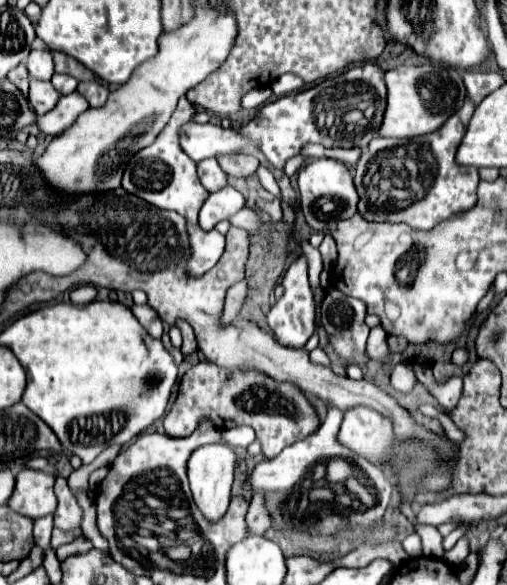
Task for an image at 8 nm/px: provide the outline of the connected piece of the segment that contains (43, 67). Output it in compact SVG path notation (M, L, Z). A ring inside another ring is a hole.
M38 37L31 44L30 51L29 59L27 59L29 75L35 79L41 79L41 81L51 81L51 77L53 77L53 55L51 55L51 51Z

